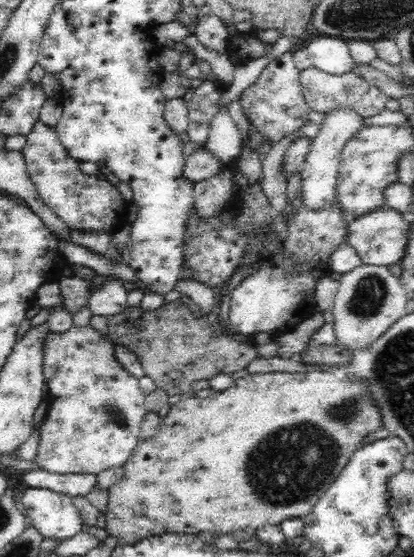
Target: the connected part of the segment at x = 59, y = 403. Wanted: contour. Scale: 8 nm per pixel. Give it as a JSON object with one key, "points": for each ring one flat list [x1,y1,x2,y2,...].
{"points":[[73,327,64,335,50,332,44,343,44,380,49,408,39,428,37,453,32,462,52,473,89,473,98,475,108,468,123,466,140,443,141,421,147,414,144,392,114,358,113,343,92,327]]}

